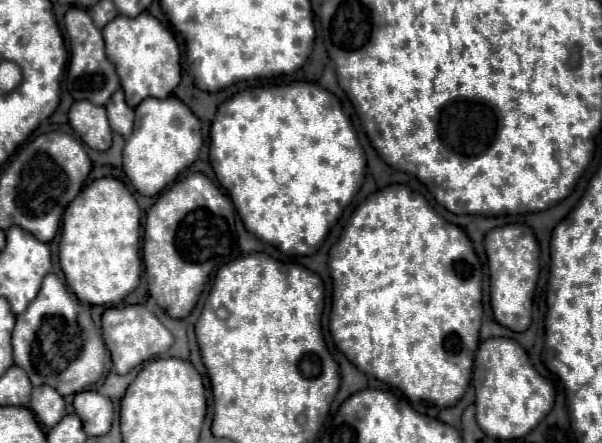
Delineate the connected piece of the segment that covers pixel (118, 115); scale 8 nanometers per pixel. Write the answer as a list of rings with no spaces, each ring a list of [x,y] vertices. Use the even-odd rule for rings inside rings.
[[[117,90],[111,96],[111,102],[107,102],[105,110],[107,110],[107,118],[111,122],[113,132],[117,132],[117,134],[127,138],[131,134],[131,130],[133,130],[133,108],[129,108],[125,104],[123,90]]]

